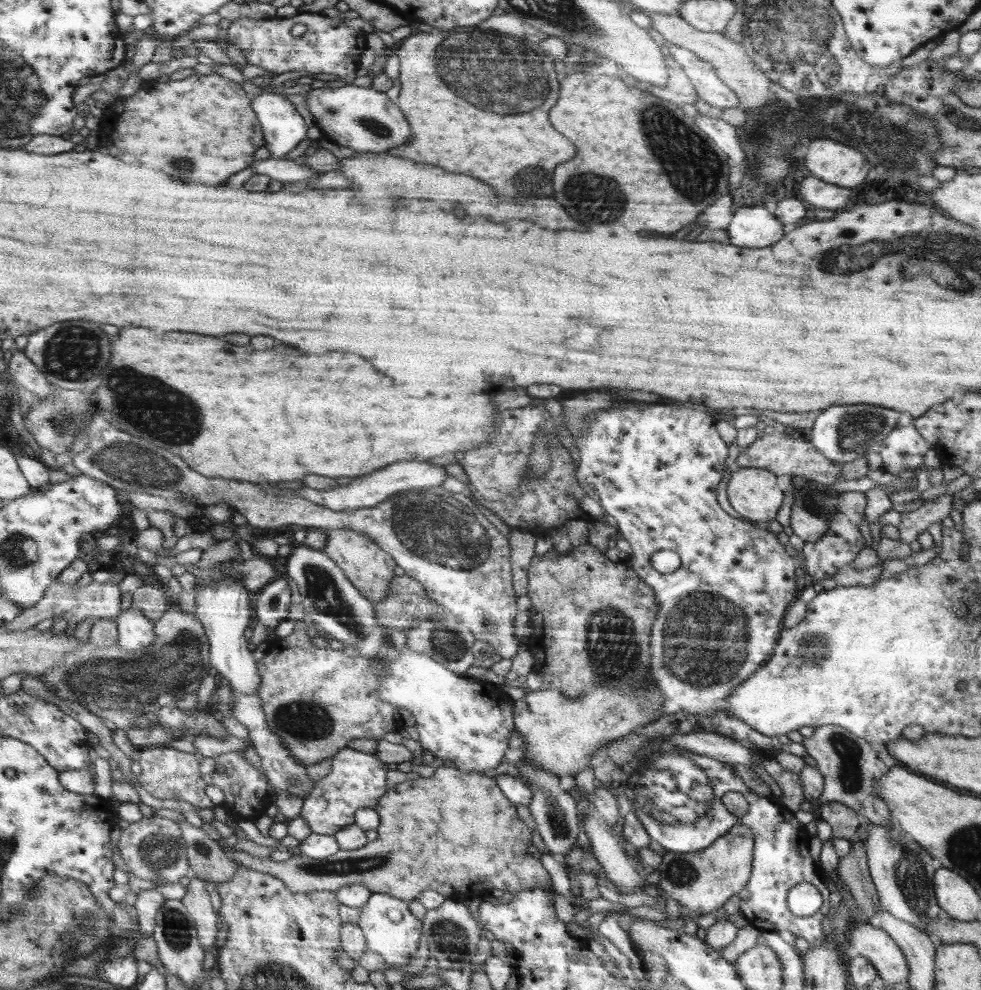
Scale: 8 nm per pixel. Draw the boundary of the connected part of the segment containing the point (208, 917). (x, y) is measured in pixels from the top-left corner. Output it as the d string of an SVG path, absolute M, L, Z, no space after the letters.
M192 870L188 876L191 879L187 887L187 897L183 899L199 926L199 937L203 947L208 951L215 952L218 934L220 934L221 914L216 912L212 904L212 896L208 893L208 881L200 879L198 873Z

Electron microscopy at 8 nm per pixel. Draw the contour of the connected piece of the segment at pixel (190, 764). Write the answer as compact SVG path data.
M166 746L141 750L137 759L143 768L143 772L138 778L139 782L152 795L164 800L164 808L172 808L170 802L174 802L174 800L184 800L199 809L215 807L206 794L206 786L209 784L206 784L202 772L200 772L201 760L198 760L196 754Z

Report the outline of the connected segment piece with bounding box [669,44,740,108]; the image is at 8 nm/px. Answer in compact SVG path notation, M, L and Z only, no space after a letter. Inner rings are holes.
M671 44L669 50L669 55L681 64L704 102L717 108L732 108L740 104L736 93L720 80L710 63L678 45Z

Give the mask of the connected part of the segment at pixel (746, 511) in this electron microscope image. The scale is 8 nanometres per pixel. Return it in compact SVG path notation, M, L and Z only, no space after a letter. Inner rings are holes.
M756 467L735 470L731 475L726 489L730 506L746 519L774 520L784 500L776 486L776 475Z

